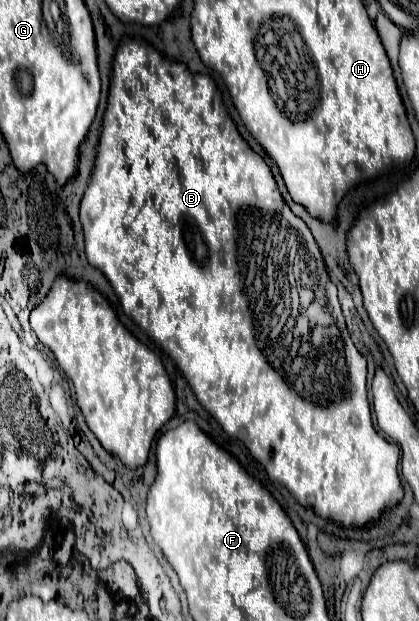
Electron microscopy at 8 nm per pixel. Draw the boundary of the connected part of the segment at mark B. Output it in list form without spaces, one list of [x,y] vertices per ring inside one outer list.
[[[131,40],[121,42],[115,54],[115,76],[109,90],[109,104],[103,118],[95,166],[79,206],[79,218],[85,234],[85,256],[107,276],[121,300],[123,312],[169,354],[183,376],[187,374],[187,382],[203,408],[229,436],[239,438],[247,446],[251,456],[263,464],[271,480],[283,484],[305,508],[313,508],[319,516],[331,518],[343,526],[365,526],[367,522],[377,520],[389,504],[397,504],[403,498],[399,480],[401,452],[397,452],[399,448],[395,444],[377,436],[373,428],[367,398],[367,362],[351,342],[341,314],[337,288],[329,280],[319,246],[311,230],[285,204],[269,164],[265,164],[239,134],[223,106],[215,80],[213,90],[199,90],[195,74],[185,64],[173,62],[167,56],[163,58],[151,46],[135,44]]]

